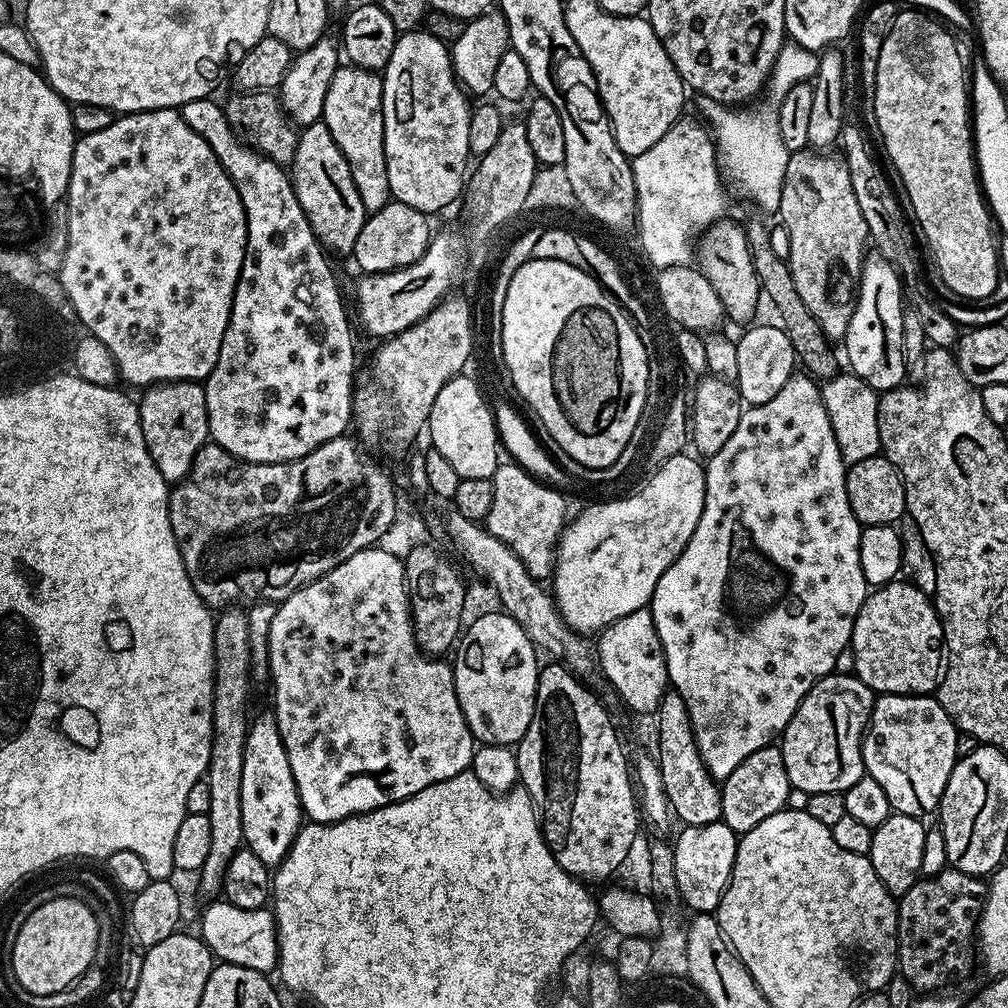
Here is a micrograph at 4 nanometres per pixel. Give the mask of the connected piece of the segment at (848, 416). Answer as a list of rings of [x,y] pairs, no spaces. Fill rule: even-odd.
[[[844,370],[831,379],[825,379],[820,389],[826,414],[830,414],[830,426],[834,426],[834,438],[838,438],[838,450],[845,465],[851,466],[862,462],[862,458],[881,455],[878,414],[880,396],[862,378],[853,376]]]

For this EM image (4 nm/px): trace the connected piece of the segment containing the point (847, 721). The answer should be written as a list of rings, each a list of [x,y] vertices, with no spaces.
[[[854,674],[824,676],[808,691],[798,710],[784,727],[778,740],[782,758],[786,762],[789,785],[809,794],[814,792],[844,792],[864,775],[864,734],[868,730],[868,719],[872,717],[874,693]]]

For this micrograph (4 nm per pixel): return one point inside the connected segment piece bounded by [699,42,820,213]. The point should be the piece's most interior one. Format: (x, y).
(749, 149)

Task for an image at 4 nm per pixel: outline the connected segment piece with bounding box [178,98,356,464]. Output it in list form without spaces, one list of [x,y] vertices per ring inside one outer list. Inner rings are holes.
[[[209,98],[186,102],[178,111],[181,118],[186,122],[186,126],[190,126],[190,130],[194,130],[194,134],[206,138],[210,150],[214,150],[214,154],[226,170],[230,182],[234,182],[234,186],[242,198],[242,206],[246,214],[248,241],[246,242],[240,277],[234,290],[226,334],[222,338],[222,346],[218,350],[218,362],[214,362],[214,370],[208,375],[208,379],[203,381],[204,393],[206,394],[206,410],[208,411],[208,434],[215,444],[222,446],[230,454],[234,454],[239,460],[245,460],[246,462],[277,464],[278,462],[300,460],[306,454],[310,454],[310,450],[318,450],[318,446],[345,435],[353,423],[352,394],[354,383],[352,384],[352,379],[356,376],[356,348],[352,345],[352,328],[348,325],[350,312],[349,309],[348,312],[344,309],[344,300],[340,297],[340,288],[336,285],[336,276],[332,273],[331,266],[328,265],[327,258],[329,259],[329,257],[326,255],[325,249],[321,248],[316,235],[312,233],[310,222],[292,189],[289,173],[281,165],[275,164],[269,156],[264,156],[261,152],[256,152],[253,148],[245,146],[234,134],[234,130],[230,130],[230,122],[226,118],[223,107],[219,103],[216,105],[214,101],[215,99]]]

